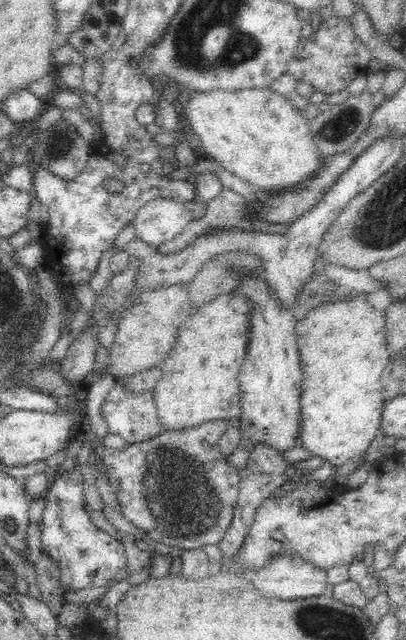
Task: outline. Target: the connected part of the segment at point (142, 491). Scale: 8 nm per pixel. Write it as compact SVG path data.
M226 419L211 420L188 430L165 431L158 437L128 444L122 450L104 447L99 458L110 487L118 497L122 518L144 530L151 542L186 550L200 549L204 544L217 545L230 528L241 479L239 470L228 463L226 455L218 448L221 436L228 428Z

